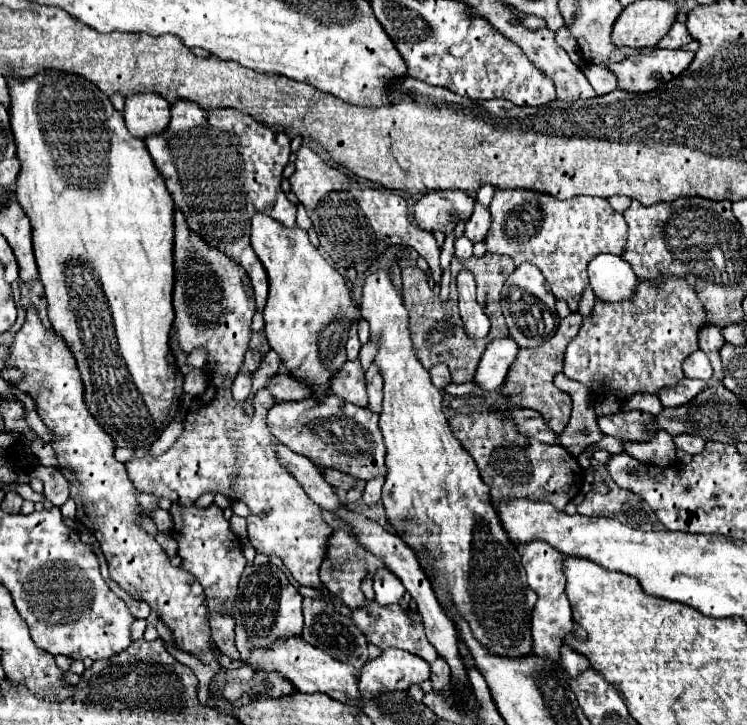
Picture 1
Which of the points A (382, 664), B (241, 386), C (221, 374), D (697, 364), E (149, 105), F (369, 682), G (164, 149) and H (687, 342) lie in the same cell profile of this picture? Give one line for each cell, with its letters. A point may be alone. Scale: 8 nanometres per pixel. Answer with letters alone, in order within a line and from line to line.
A F
B
C
D
E
G
H

